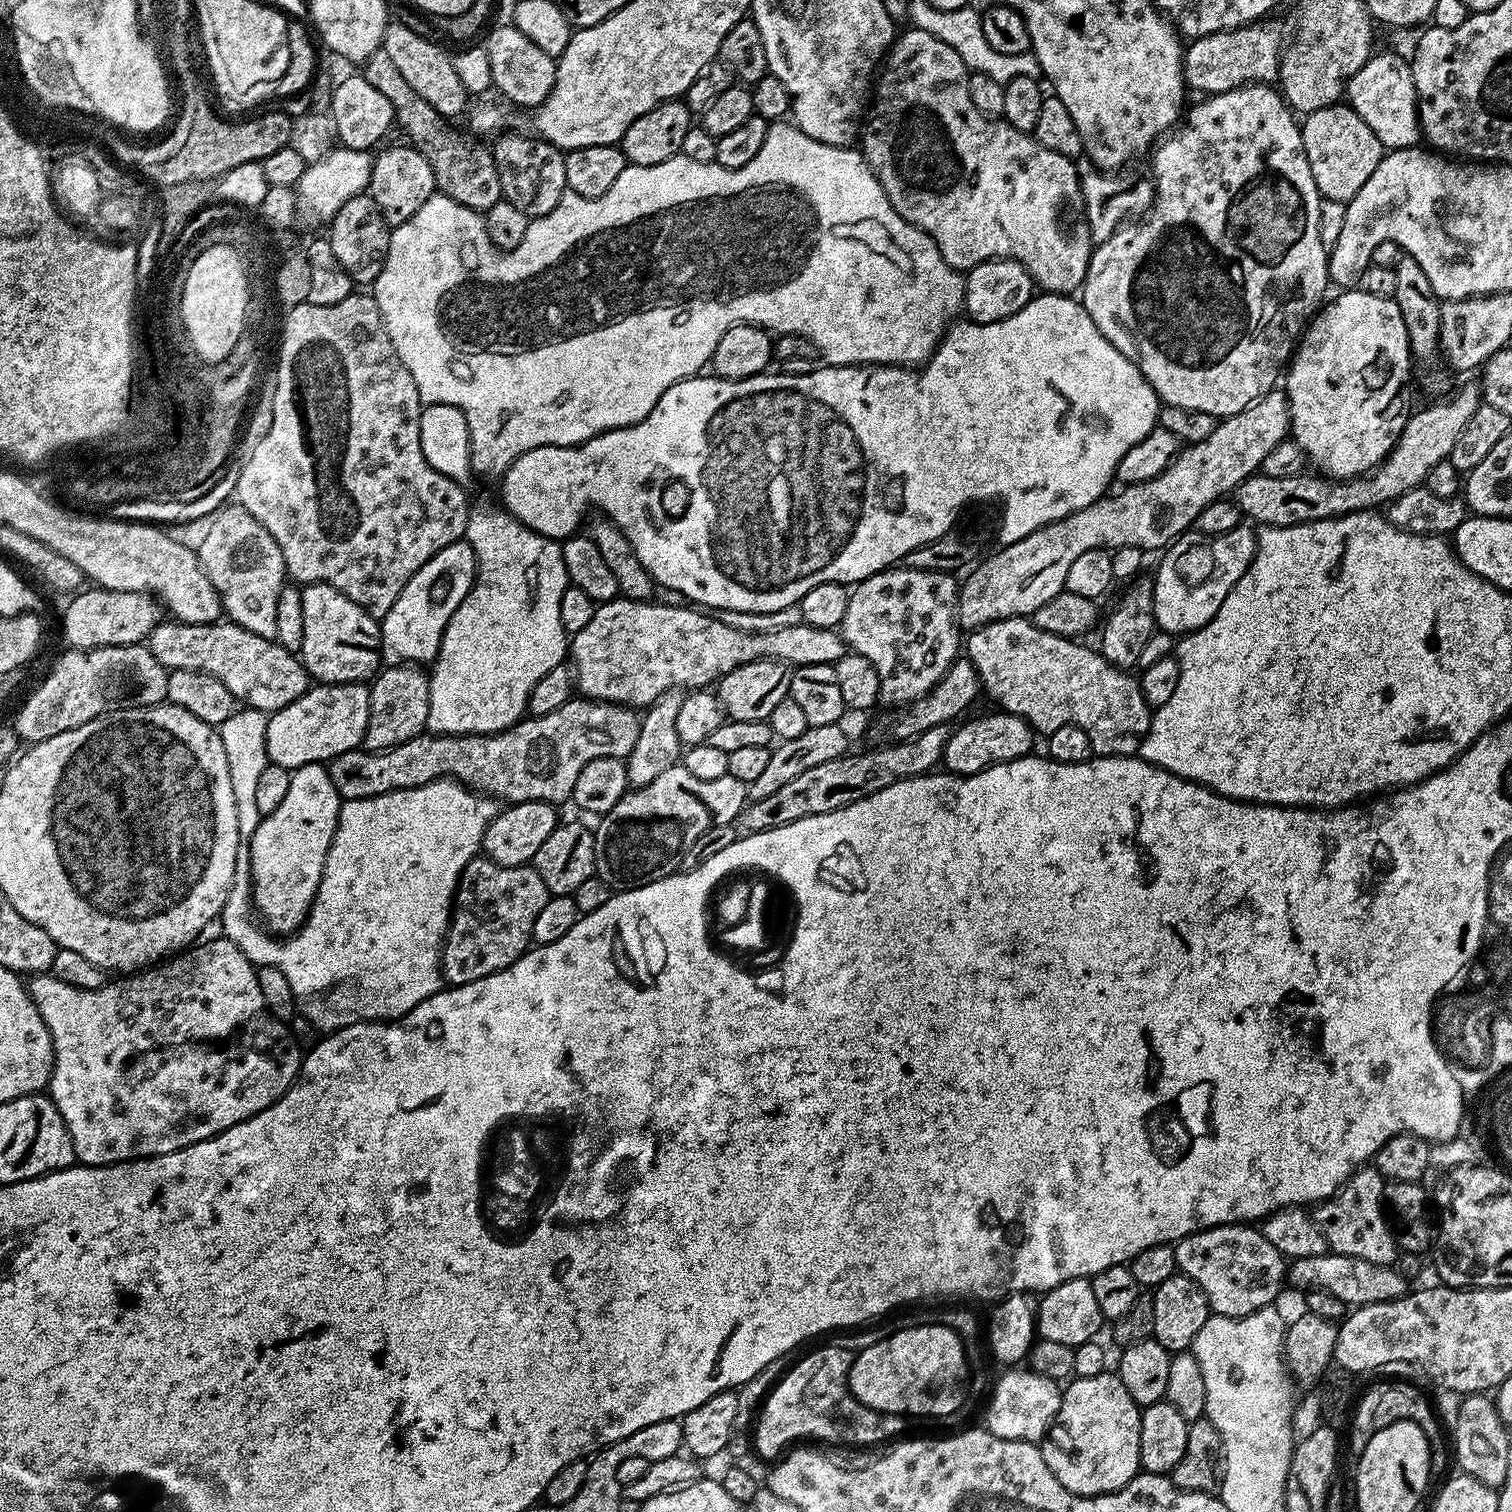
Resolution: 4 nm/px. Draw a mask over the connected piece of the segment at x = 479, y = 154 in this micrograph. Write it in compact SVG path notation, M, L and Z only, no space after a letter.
M383 46L374 50L374 54L370 54L370 58L364 61L362 75L366 82L370 82L370 86L375 86L389 100L390 106L394 106L398 128L409 136L405 137L424 155L426 162L430 162L439 195L454 198L454 202L481 214L502 199L502 182L498 182L498 166L494 166L491 147L487 143L467 140L462 133L455 132L448 125L451 123L440 116L438 110L434 110L430 102L426 102L426 98L421 98L408 85L406 78L402 78Z

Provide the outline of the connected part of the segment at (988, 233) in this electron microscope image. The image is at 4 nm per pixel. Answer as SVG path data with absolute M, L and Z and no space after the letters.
M909 27L908 32L901 31L896 39L892 41L892 47L888 49L883 61L882 71L874 84L874 92L880 97L875 100L870 108L870 115L867 117L868 125L863 125L862 140L864 145L862 151L864 160L870 166L870 170L878 178L886 198L890 198L890 206L906 222L910 222L915 228L920 228L931 236L932 241L938 246L942 258L951 268L957 270L967 270L978 266L987 260L1016 260L1032 275L1033 281L1040 284L1045 293L1048 294L1076 294L1083 289L1086 270L1090 266L1090 258L1094 251L1092 235L1088 219L1084 213L1084 199L1080 189L1081 173L1076 172L1076 168L1071 159L1062 154L1054 154L1054 150L1046 150L1029 133L1020 132L1017 128L1012 128L1005 124L1003 119L983 116L978 110L974 110L974 102L970 102L970 90L968 89L968 77L970 69L958 58L958 54L942 38L934 34L926 34L926 30L918 30Z

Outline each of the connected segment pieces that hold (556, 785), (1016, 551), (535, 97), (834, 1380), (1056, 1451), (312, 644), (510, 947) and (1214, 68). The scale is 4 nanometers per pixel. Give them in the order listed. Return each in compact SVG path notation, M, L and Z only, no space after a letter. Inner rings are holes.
M573 698L558 706L558 710L550 710L550 714L529 715L505 732L493 732L490 736L421 734L410 738L410 742L402 742L388 749L387 752L355 748L327 761L326 767L330 782L334 782L334 790L338 790L341 801L381 796L397 788L417 788L435 780L451 778L459 780L465 788L473 792L491 796L500 802L508 800L504 802L521 804L527 800L537 800L560 806L563 800L571 801L574 782L578 782L578 774L582 774L582 766L586 766L586 762L594 758L627 758L630 750L634 750L634 742L638 742L640 721L641 717L635 708L623 704L608 704L604 700Z
M1280 390L1268 392L1246 410L1223 417L1210 438L1181 447L1176 459L1158 478L1121 487L1121 492L1113 496L1101 495L1098 502L1065 520L1056 520L1018 542L1004 544L1001 552L993 556L985 555L958 588L956 619L961 629L980 628L1015 616L1031 617L1038 606L1046 606L1050 598L1065 591L1066 573L1086 550L1115 550L1122 546L1167 549L1195 525L1198 514L1210 502L1225 499L1235 493L1243 480L1260 472L1266 454L1289 439L1291 422L1287 395Z
M515 26L508 28L496 28L489 31L486 51L490 62L490 83L505 96L512 104L521 104L524 108L535 110L543 104L544 99L550 94L550 90L556 81L556 60L546 54L546 50L534 46L522 30Z
M836 1344L816 1348L809 1356L802 1357L777 1382L776 1389L764 1400L764 1409L761 1410L760 1417L756 1420L757 1454L776 1458L789 1446L797 1442L816 1442L812 1440L821 1440L824 1444L876 1444L879 1440L893 1439L892 1441L895 1441L897 1439L895 1436L899 1432L906 1431L909 1421L903 1415L894 1412L876 1412L852 1396L852 1391L848 1388L848 1375L853 1359L851 1351L848 1353L846 1349L839 1348Z
M1105 1370L1094 1378L1077 1376L1067 1381L1060 1398L1058 1424L1064 1427L1072 1449L1059 1448L1052 1438L1039 1445L1046 1466L1075 1496L1101 1496L1126 1486L1141 1471L1140 1414L1142 1408L1126 1394L1119 1375Z
M305 584L302 598L302 646L298 656L313 681L321 684L368 682L381 671L380 626L362 606L329 584Z
M483 854L476 855L462 870L456 895L452 897L452 919L448 922L448 933L444 935L444 950L440 953L443 979L449 985L459 986L478 982L478 978L486 978L509 968L532 944L534 922L542 906L546 906L549 895L546 882L542 882L542 874L538 874L536 868L526 864L502 866Z
M1269 22L1255 24L1243 24L1241 28L1226 30L1218 34L1206 34L1197 36L1184 49L1184 83L1189 89L1200 94L1215 94L1229 92L1235 88L1243 88L1245 84L1271 85L1280 74L1280 58L1282 55L1282 43L1280 44L1280 32Z

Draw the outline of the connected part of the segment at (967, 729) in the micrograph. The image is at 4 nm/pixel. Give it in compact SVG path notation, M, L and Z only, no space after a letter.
M992 710L989 716L965 719L952 728L944 747L943 767L954 776L973 776L995 764L1017 760L1033 751L1034 733L1021 716L1012 716L1003 710Z

